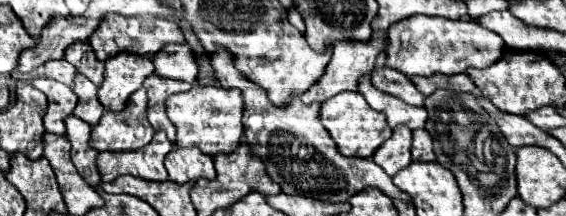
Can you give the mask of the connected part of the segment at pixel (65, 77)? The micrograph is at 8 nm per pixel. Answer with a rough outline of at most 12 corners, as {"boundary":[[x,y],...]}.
{"boundary":[[65,59],[49,61],[45,77],[73,85],[75,67]]}

